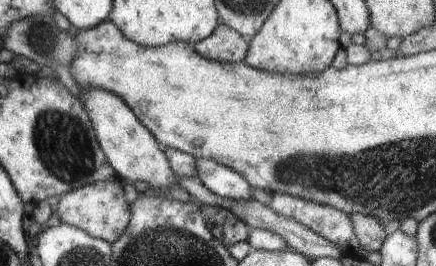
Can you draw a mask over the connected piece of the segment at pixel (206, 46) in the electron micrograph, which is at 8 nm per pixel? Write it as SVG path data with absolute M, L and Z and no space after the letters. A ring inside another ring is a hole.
M220 23L213 34L193 45L193 48L207 60L215 62L241 62L249 50L249 39L235 32L233 28Z

